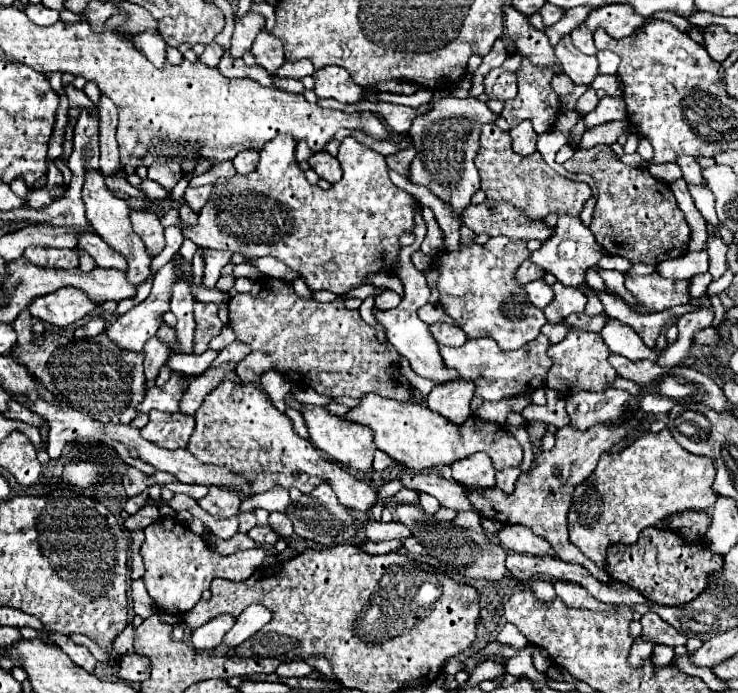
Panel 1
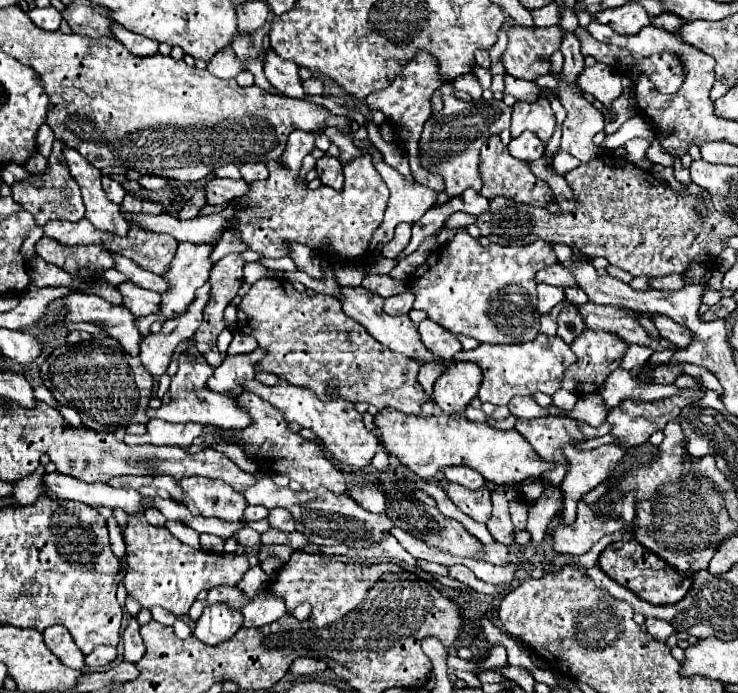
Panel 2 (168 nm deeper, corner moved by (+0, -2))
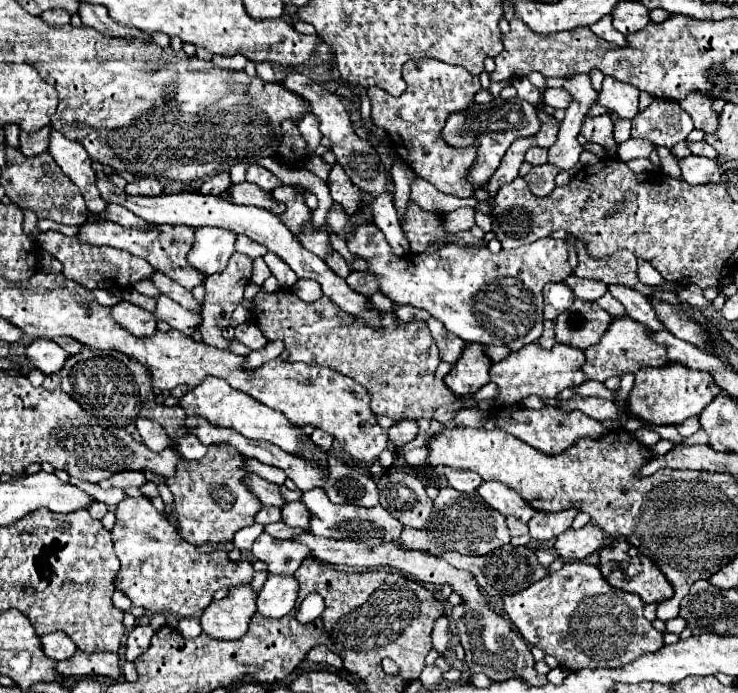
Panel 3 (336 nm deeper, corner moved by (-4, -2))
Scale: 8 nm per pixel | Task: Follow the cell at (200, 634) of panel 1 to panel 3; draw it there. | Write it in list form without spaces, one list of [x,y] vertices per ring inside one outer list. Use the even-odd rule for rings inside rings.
[[[233,587],[221,601],[213,601],[201,615],[203,633],[213,639],[243,637],[249,619],[255,613],[255,595],[251,587]]]

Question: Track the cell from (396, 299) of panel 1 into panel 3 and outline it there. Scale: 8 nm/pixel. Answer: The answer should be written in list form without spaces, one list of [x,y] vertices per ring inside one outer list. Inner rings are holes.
[[[409,305],[397,307],[397,309],[395,309],[395,315],[397,315],[397,319],[403,321],[403,323],[411,323],[411,321],[427,321],[427,319],[431,317],[427,311],[421,311],[421,309],[415,309],[415,307],[409,307]]]

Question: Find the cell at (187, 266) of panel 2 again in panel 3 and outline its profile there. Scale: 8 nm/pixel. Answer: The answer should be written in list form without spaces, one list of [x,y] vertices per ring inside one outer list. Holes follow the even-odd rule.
[[[199,227],[195,231],[195,237],[197,241],[187,257],[189,263],[205,275],[223,271],[229,257],[235,253],[237,235],[219,227]]]

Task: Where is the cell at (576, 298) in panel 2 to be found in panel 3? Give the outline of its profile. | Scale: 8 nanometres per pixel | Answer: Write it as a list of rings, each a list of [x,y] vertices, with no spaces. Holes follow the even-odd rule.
[[[607,291],[603,297],[598,299],[596,303],[604,308],[612,317],[621,318],[626,314],[626,310],[624,306],[619,303],[616,299],[612,297],[612,295]]]

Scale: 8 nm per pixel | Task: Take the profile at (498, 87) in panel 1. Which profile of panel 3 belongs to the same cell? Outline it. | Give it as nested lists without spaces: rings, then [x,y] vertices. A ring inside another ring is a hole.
[[[547,89],[543,95],[543,103],[551,105],[553,109],[567,109],[571,103],[571,95],[565,89]]]

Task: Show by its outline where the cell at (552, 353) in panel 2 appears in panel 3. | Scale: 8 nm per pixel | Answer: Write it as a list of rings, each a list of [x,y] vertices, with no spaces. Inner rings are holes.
[[[531,343],[523,347],[521,351],[511,353],[507,359],[501,363],[491,365],[491,381],[497,383],[499,395],[497,403],[501,405],[511,405],[519,403],[527,395],[537,395],[537,397],[555,397],[559,391],[567,387],[579,387],[589,381],[589,377],[581,371],[585,363],[585,353],[579,349],[571,349],[569,345],[553,345],[553,349],[543,349],[537,343]]]

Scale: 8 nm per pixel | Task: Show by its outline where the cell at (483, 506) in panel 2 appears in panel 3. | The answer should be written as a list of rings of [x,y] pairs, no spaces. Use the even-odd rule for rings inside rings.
[[[495,481],[481,483],[481,487],[477,491],[493,509],[497,509],[505,517],[513,515],[519,521],[527,523],[535,513],[535,509],[531,505],[527,505],[527,501],[523,501],[523,497],[517,491],[505,487],[503,483],[495,483]]]

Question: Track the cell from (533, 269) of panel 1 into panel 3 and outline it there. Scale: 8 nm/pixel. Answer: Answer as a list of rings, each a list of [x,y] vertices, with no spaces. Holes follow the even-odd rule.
[[[575,275],[567,277],[565,283],[573,289],[573,293],[575,293],[577,299],[591,301],[591,303],[597,301],[599,297],[603,297],[605,291],[607,291],[607,285],[605,285],[605,283],[593,281],[593,279],[579,279],[579,277],[575,277]]]

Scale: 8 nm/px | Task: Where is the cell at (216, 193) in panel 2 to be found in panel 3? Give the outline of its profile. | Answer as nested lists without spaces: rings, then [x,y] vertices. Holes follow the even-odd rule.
[[[249,181],[239,183],[239,185],[233,185],[231,195],[229,195],[229,201],[231,203],[237,203],[237,205],[261,207],[261,209],[271,211],[273,215],[281,215],[285,211],[285,203],[275,201],[271,193],[259,189],[255,183],[249,183]]]

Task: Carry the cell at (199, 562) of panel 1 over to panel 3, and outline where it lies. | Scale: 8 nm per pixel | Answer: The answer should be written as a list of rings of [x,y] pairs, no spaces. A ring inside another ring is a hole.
[[[125,497],[115,509],[115,527],[111,531],[121,569],[115,577],[115,589],[123,591],[135,607],[151,613],[175,613],[181,617],[199,615],[221,587],[247,585],[253,579],[253,565],[233,563],[225,551],[203,553],[185,543],[169,521],[153,507],[147,497]]]

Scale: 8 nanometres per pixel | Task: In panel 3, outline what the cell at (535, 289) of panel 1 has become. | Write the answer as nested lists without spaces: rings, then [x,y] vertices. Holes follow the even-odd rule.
[[[547,283],[543,289],[545,297],[545,319],[555,319],[559,313],[567,311],[575,301],[573,291],[565,283]]]

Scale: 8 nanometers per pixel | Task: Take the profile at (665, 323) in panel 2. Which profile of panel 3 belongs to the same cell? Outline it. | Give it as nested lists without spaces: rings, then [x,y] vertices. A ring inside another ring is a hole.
[[[609,285],[607,287],[609,293],[625,305],[627,309],[627,315],[635,321],[641,321],[643,325],[647,325],[649,329],[655,329],[655,331],[663,331],[665,327],[659,323],[657,315],[655,315],[655,309],[651,307],[651,303],[647,301],[645,295],[641,295],[639,291],[631,289],[631,287],[625,287],[625,285]]]

